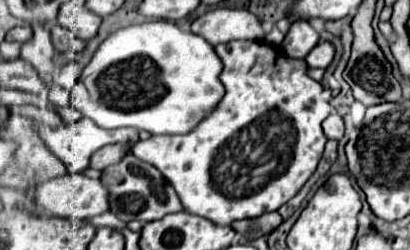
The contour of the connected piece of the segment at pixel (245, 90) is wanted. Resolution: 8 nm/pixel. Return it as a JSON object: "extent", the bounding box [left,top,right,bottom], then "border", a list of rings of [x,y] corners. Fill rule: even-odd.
{"extent":[133,40,333,226],"border":[[[231,40],[231,42],[225,42],[225,44],[217,44],[215,46],[215,52],[217,56],[221,58],[223,62],[223,72],[221,72],[221,82],[225,84],[225,96],[221,100],[221,106],[217,106],[193,132],[185,134],[185,136],[151,136],[143,142],[137,142],[135,148],[133,148],[133,154],[149,164],[153,164],[171,184],[173,188],[177,190],[177,194],[181,196],[181,204],[185,204],[185,210],[191,212],[191,214],[197,214],[197,216],[203,216],[207,220],[211,220],[213,224],[219,224],[219,226],[229,226],[231,222],[235,220],[243,220],[243,218],[257,218],[261,214],[267,214],[267,212],[275,212],[279,210],[283,204],[287,204],[301,188],[303,184],[311,178],[311,174],[315,172],[321,156],[323,156],[323,148],[325,148],[325,142],[327,142],[327,136],[323,134],[323,128],[321,128],[321,122],[331,114],[333,106],[331,106],[331,90],[325,90],[319,82],[315,82],[307,70],[307,62],[305,60],[297,60],[297,58],[289,58],[285,56],[279,46],[269,46],[261,40]]]}

